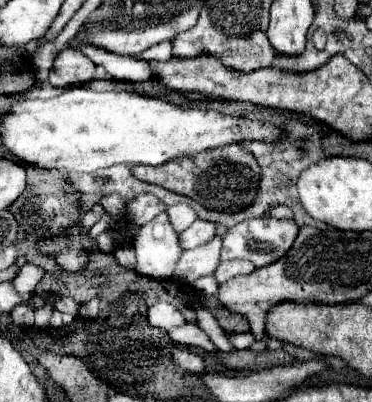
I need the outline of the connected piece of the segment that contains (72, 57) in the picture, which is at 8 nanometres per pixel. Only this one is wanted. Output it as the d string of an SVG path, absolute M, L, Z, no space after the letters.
M64 48L56 58L50 70L50 84L56 88L70 88L80 82L90 82L94 78L96 64L90 62L82 52Z

